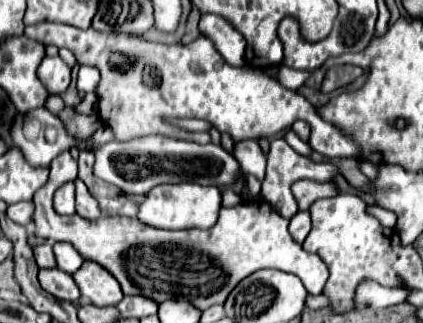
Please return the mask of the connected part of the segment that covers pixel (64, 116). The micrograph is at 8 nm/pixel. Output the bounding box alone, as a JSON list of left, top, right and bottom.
[57,106,97,140]

